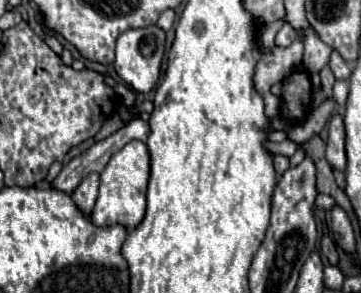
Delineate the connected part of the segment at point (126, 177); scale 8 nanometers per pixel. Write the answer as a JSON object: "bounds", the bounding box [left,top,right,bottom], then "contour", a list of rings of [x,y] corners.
{"bounds":[90,141,150,229],"contour":[[[130,141],[124,149],[116,151],[104,171],[100,173],[100,193],[90,215],[96,227],[122,225],[126,229],[134,229],[144,213],[146,213],[146,187],[150,177],[150,155],[148,147],[142,141]]]}

